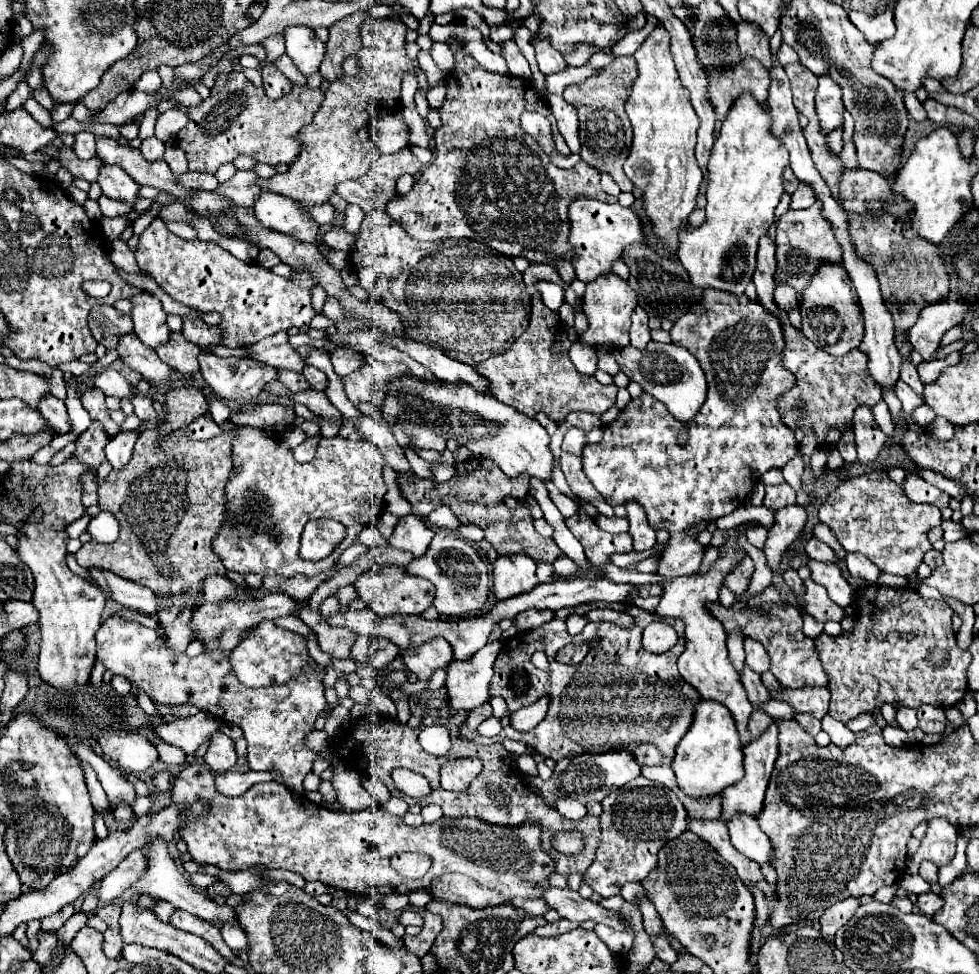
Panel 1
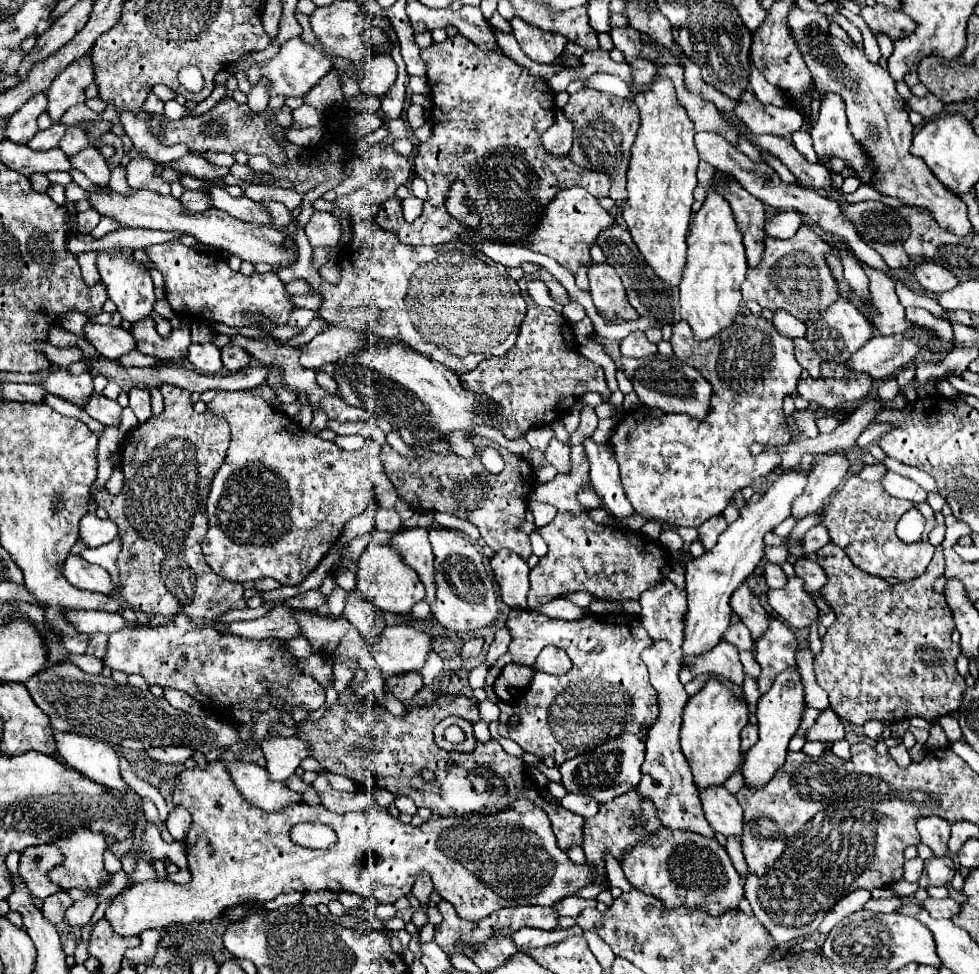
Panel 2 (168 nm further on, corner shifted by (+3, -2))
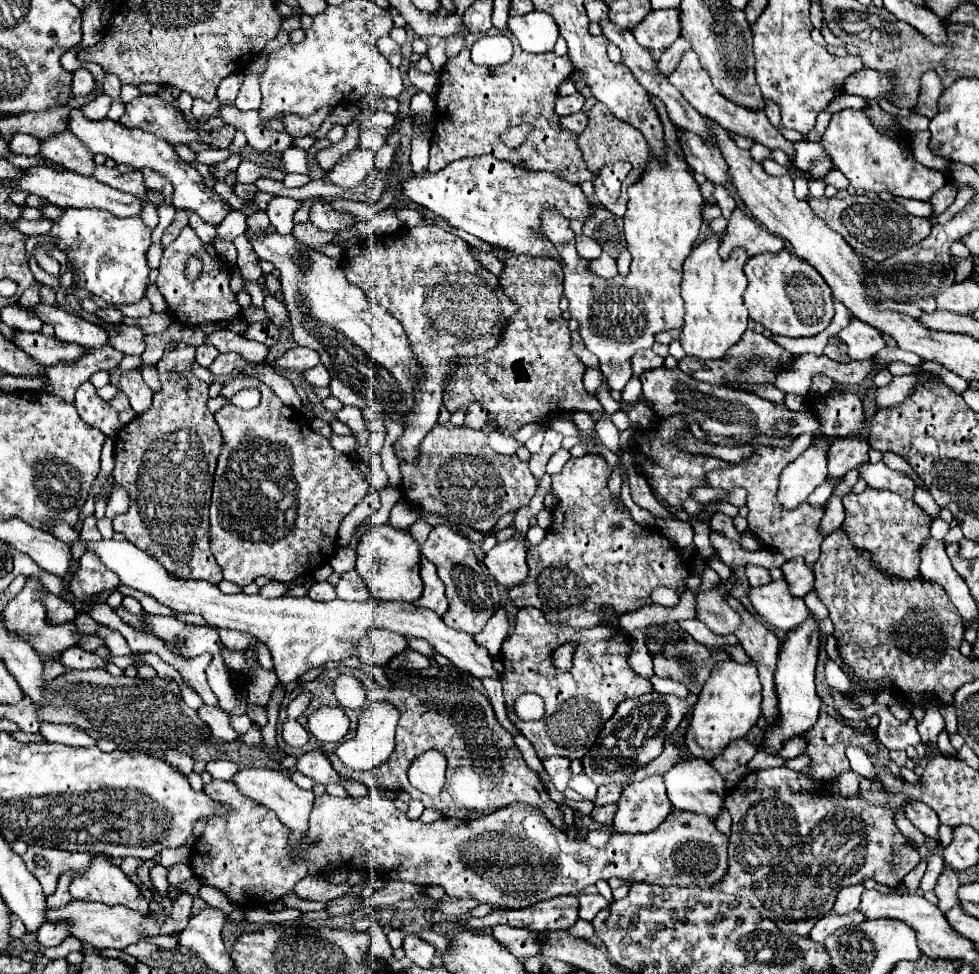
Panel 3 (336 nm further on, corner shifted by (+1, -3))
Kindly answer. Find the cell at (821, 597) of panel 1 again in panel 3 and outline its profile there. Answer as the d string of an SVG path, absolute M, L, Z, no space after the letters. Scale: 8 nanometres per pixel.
M773 580L765 586L751 588L749 598L765 622L775 628L789 632L809 618L803 598L791 596L789 584L785 580Z

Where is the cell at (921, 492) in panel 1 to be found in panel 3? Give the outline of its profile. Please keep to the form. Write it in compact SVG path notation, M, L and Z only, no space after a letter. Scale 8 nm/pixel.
M883 462L863 464L863 466L859 466L859 474L861 474L861 478L865 478L865 482L867 482L871 488L891 490L891 492L897 492L899 496L903 496L903 498L907 498L907 500L913 498L913 492L915 492L913 480L909 480L909 478L907 478L905 474L901 474L901 472L889 470Z

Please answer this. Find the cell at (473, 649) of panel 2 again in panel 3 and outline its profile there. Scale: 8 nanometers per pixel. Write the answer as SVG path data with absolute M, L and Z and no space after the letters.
M499 608L499 612L495 612L495 616L491 616L491 620L485 624L485 628L475 634L475 642L479 646L483 646L493 658L499 654L503 640L507 638L509 626L507 626L507 614L503 608Z

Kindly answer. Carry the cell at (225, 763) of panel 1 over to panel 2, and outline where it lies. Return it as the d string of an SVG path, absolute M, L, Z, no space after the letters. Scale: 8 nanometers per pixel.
M235 761L235 763L229 763L227 767L229 767L231 779L233 779L237 791L241 791L241 795L251 805L255 805L263 811L277 813L291 803L301 803L303 801L301 793L291 791L281 781L271 781L267 769L257 765L257 763Z

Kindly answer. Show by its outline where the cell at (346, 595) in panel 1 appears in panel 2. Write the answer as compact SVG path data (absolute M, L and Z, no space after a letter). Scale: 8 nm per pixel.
M341 569L335 579L337 579L337 585L339 585L339 587L345 587L345 591L351 591L351 589L357 585L355 573L349 571L349 569Z

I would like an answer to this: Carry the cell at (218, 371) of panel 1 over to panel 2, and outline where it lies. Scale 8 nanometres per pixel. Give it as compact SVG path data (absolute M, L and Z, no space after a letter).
M191 343L187 359L197 371L205 375L215 375L223 371L219 349L213 343Z

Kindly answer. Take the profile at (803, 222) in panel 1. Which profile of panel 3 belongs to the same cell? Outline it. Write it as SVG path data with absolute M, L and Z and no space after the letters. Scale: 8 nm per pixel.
M783 248L779 252L763 252L751 256L745 264L749 286L743 302L755 322L765 324L767 330L781 336L813 336L825 330L835 314L833 294L819 272L807 260Z

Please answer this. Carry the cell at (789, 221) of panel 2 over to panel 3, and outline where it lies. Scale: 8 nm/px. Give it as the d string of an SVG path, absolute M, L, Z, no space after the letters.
M735 208L731 218L729 218L729 224L727 224L727 236L721 244L721 256L727 258L729 252L737 246L743 246L749 256L755 256L759 252L779 252L779 250L783 250L785 240L767 232L749 214L745 216L743 210Z

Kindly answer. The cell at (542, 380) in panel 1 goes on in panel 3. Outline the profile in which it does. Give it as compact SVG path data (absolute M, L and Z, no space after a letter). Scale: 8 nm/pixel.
M513 254L513 258L505 262L499 284L503 284L509 298L521 306L521 312L509 320L509 326L505 328L503 340L497 344L497 348L483 356L459 360L455 380L447 386L443 394L445 408L453 414L457 410L467 410L473 402L481 402L487 410L487 424L495 426L501 434L509 438L513 438L529 422L551 420L563 412L585 410L599 420L603 416L603 408L595 396L589 396L583 390L585 366L571 350L571 332L559 308L559 300L563 298L563 270L559 262L555 262L553 258L531 258L523 254Z

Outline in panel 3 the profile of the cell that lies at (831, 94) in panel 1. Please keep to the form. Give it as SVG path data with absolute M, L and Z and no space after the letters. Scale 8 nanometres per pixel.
M861 110L835 112L823 134L821 144L827 150L833 166L847 176L851 186L863 188L865 192L889 192L893 196L929 200L931 194L947 182L941 172L917 164L911 150L899 144L897 136L879 134Z

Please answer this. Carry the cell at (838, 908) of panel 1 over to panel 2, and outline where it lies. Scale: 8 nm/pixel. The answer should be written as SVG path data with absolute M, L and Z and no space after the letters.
M857 889L857 891L849 893L849 895L845 895L845 897L825 915L823 923L819 925L819 931L827 935L843 917L847 917L847 915L863 909L863 905L865 905L869 899L871 899L871 893L865 891L865 889Z

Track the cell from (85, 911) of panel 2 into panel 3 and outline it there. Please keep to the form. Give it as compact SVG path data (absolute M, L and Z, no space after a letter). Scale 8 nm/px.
M63 920L43 924L43 928L39 928L39 944L41 946L57 946L57 944L61 944L65 938L71 936L71 928L67 928L67 926L69 924L65 924Z

